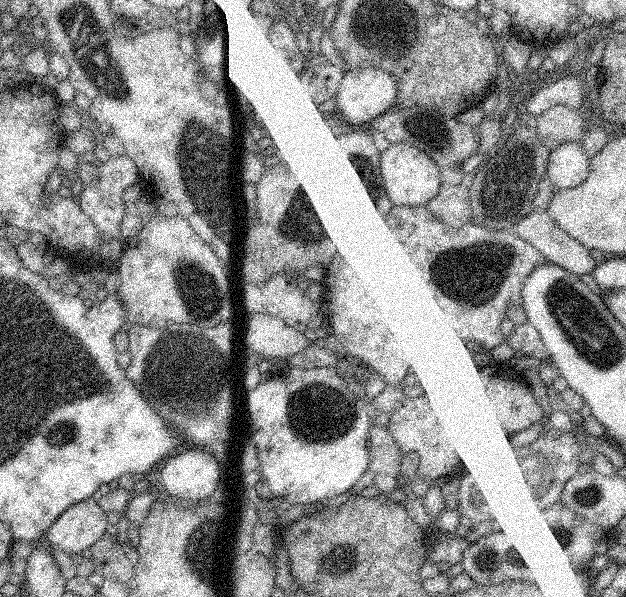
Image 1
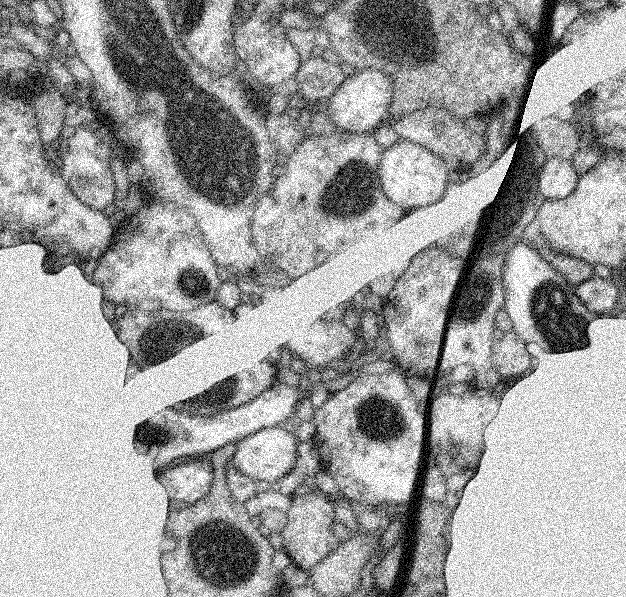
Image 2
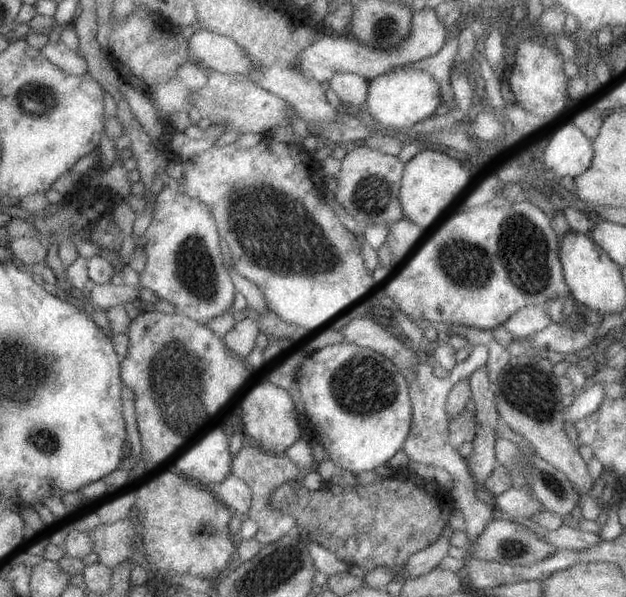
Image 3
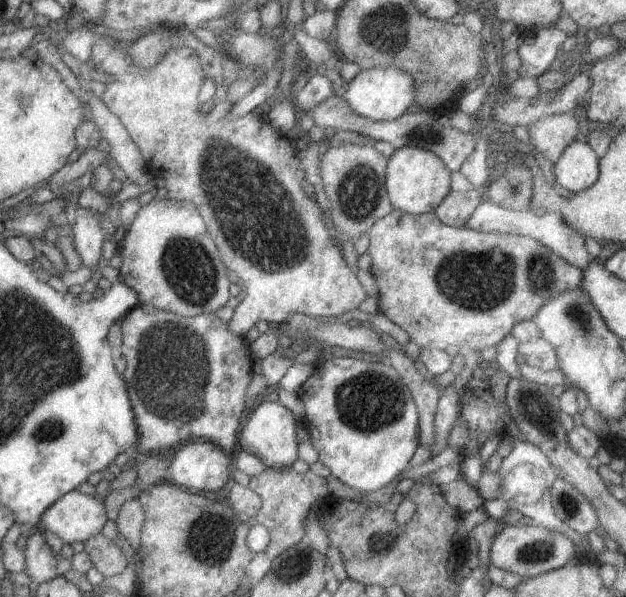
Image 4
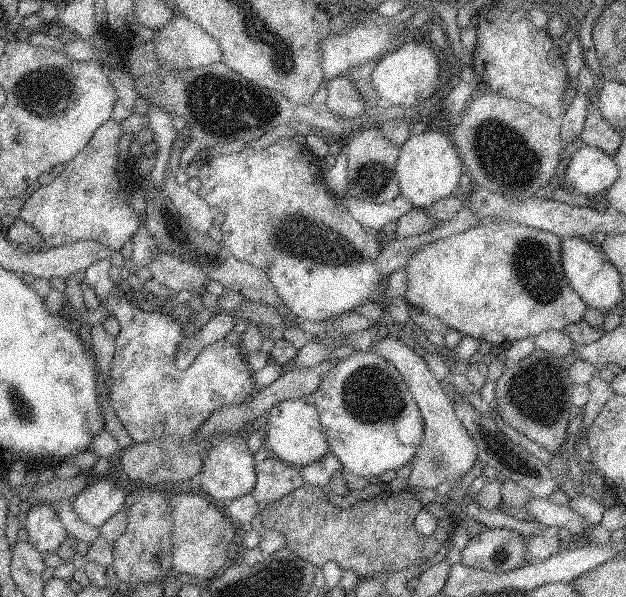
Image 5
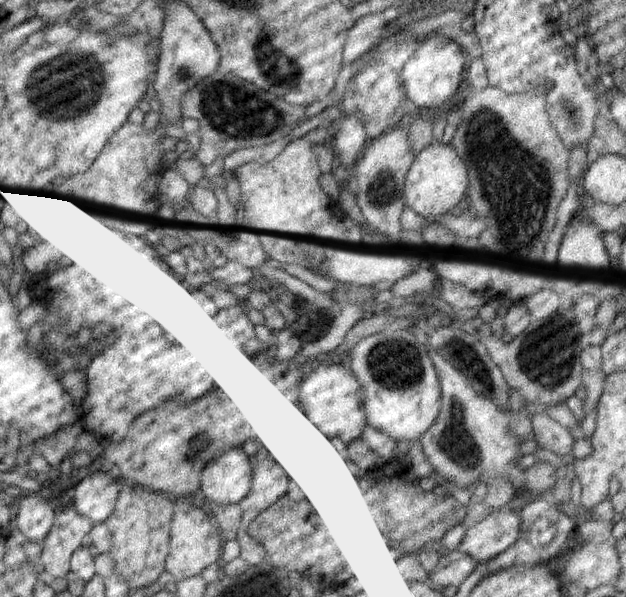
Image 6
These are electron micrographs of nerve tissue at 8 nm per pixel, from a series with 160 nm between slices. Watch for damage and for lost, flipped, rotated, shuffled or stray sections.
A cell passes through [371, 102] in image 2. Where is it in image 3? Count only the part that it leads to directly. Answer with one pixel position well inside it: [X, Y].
[395, 100]

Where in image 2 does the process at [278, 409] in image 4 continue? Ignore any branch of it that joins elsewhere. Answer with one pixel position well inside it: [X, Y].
[270, 455]

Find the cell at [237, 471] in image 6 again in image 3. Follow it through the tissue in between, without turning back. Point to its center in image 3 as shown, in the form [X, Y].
[206, 456]

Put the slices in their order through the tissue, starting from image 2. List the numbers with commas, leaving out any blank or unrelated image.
2, 1, 4, 3, 5, 6

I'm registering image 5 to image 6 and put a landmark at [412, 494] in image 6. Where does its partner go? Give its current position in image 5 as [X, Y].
[397, 514]

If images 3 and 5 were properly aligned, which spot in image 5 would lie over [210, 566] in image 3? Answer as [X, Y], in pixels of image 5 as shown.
[217, 575]

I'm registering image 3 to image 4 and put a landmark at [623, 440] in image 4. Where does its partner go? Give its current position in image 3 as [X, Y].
[616, 431]

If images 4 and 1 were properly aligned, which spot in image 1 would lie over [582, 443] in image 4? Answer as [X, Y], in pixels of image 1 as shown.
[589, 434]

